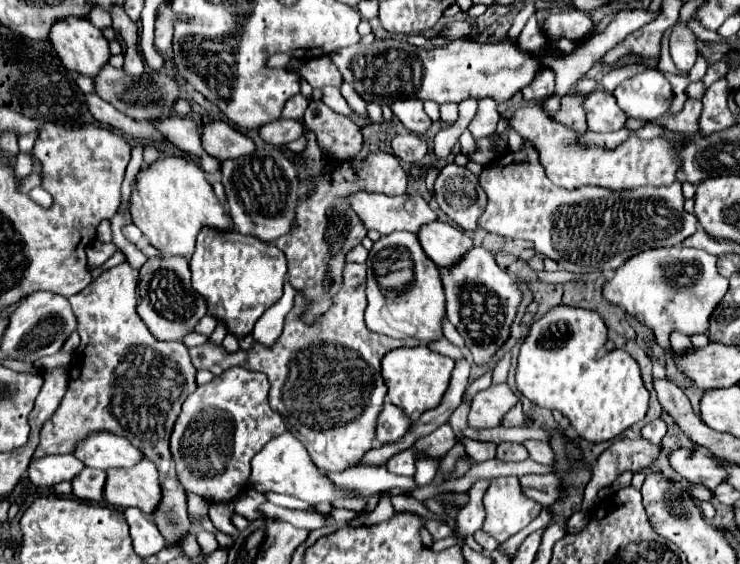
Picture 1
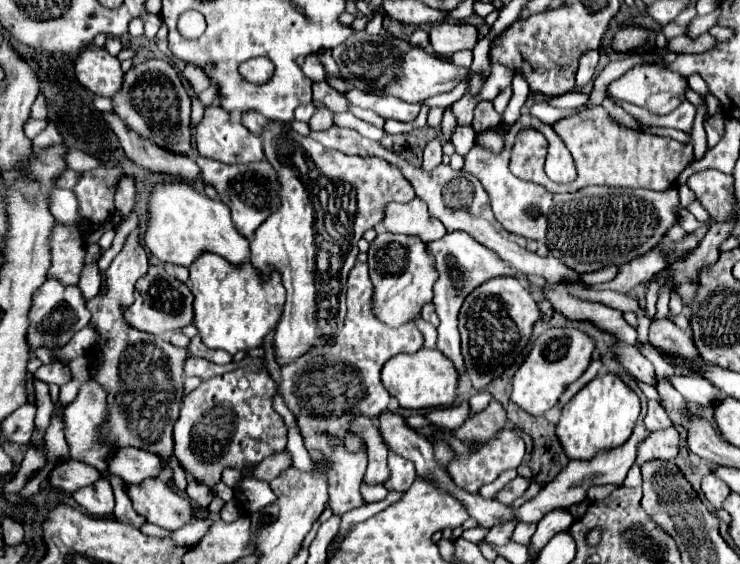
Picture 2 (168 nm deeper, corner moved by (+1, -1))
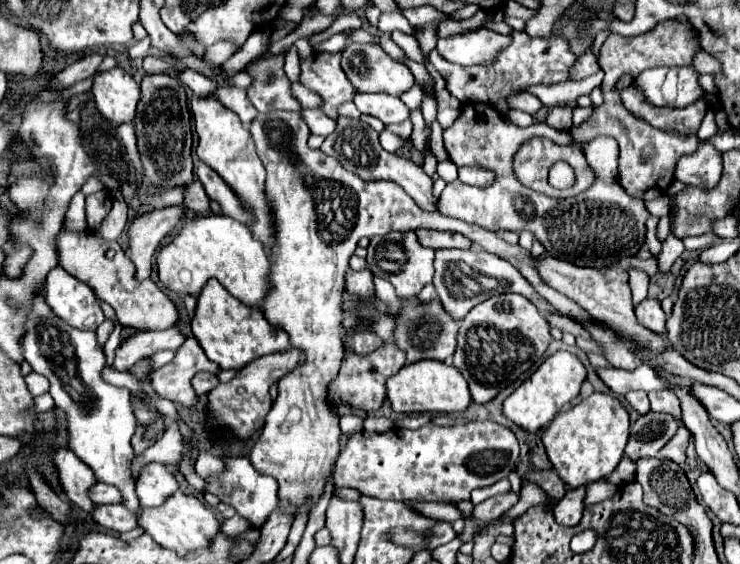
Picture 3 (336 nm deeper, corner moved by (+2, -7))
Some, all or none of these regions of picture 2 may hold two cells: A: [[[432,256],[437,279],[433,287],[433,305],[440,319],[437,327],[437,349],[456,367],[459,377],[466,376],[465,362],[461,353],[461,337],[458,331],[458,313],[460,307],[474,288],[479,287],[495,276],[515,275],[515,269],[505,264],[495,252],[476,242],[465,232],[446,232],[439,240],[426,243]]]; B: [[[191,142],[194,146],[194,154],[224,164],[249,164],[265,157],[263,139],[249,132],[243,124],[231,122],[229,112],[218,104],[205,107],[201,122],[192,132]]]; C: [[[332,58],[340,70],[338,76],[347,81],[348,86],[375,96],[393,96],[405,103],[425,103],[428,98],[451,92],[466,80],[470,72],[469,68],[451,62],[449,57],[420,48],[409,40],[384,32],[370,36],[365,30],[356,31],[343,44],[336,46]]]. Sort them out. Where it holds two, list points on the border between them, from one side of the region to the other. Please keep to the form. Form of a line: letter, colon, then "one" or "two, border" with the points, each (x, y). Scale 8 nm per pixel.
A: one
B: one
C: one

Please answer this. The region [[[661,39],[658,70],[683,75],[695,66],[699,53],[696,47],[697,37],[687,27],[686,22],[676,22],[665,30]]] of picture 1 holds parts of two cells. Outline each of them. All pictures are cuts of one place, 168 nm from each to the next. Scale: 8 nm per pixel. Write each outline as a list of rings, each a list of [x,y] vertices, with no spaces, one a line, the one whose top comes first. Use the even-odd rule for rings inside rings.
[[[676,22],[670,37],[670,54],[678,71],[686,74],[697,61],[696,35],[687,27],[686,22]]]
[[[673,26],[669,27],[669,29],[665,30],[665,33],[663,37],[661,38],[661,50],[660,50],[660,58],[658,60],[657,69],[662,71],[663,73],[668,72],[670,74],[678,74],[683,75],[682,72],[678,71],[677,67],[675,66],[675,63],[672,60],[671,54],[670,54],[670,37],[673,31]]]

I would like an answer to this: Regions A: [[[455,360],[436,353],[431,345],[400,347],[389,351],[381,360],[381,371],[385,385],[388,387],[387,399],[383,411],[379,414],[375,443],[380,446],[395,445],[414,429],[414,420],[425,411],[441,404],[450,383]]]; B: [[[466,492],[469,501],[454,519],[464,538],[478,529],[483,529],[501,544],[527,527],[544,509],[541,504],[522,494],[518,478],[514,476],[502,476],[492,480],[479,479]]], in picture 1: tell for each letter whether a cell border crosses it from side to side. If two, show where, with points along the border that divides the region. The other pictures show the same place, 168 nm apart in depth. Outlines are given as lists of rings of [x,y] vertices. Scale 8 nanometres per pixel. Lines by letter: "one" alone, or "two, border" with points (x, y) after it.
A: two, border (387, 399), (396, 404), (413, 420)
B: two, border (490, 480), (482, 498), (485, 511), (482, 528)

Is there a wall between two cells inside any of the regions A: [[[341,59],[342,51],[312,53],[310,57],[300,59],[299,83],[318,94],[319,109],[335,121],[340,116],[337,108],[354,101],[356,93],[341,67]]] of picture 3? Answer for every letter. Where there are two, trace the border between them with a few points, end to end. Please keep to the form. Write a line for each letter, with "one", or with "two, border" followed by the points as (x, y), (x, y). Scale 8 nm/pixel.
A: one

